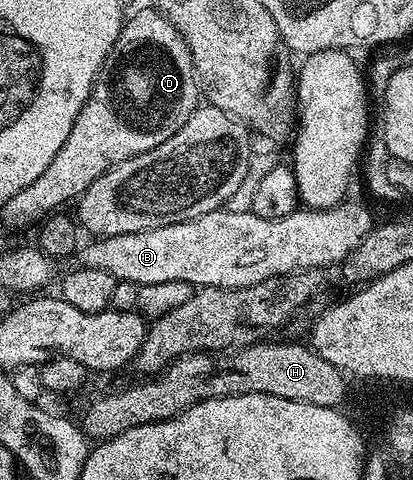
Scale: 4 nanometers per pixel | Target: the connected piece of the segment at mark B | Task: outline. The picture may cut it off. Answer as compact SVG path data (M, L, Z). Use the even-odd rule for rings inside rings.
M344 200L331 209L298 208L280 219L266 219L251 211L231 212L220 208L205 212L193 220L177 224L165 224L161 228L149 228L149 232L125 232L125 236L109 236L91 240L88 246L77 250L78 268L101 268L120 282L134 282L137 286L162 284L166 281L188 281L196 288L212 286L236 290L269 280L273 276L291 274L295 270L317 270L335 268L348 258L365 240L373 228L371 214L363 206Z

